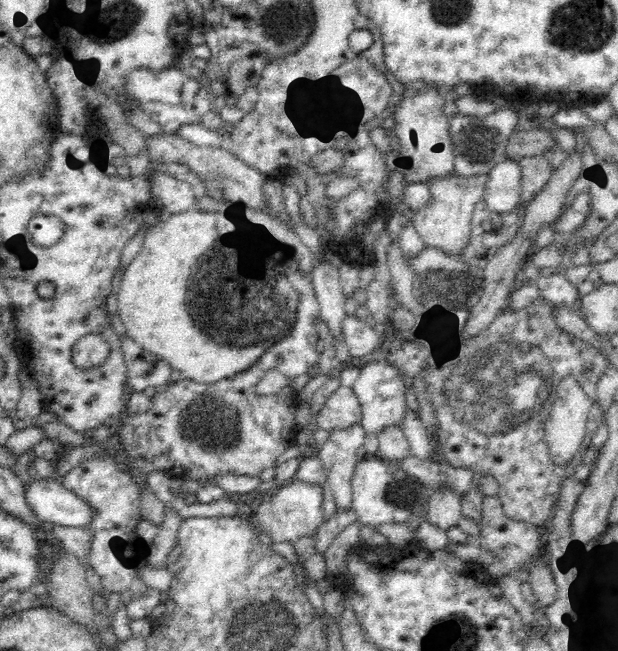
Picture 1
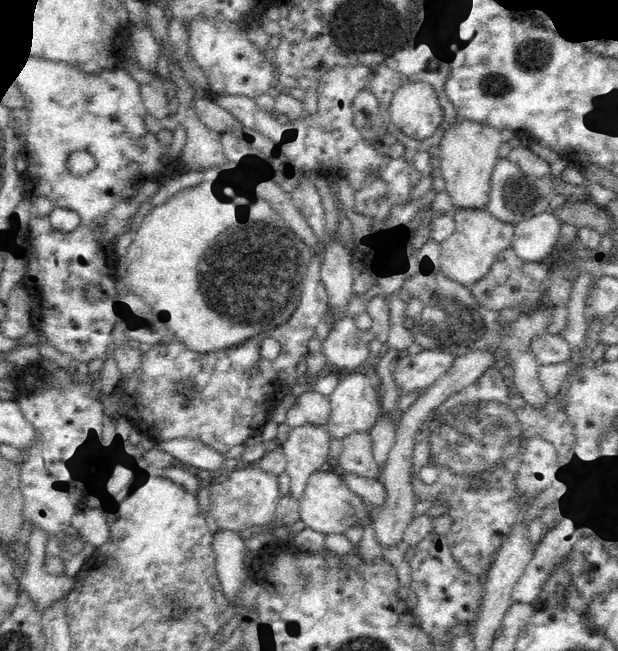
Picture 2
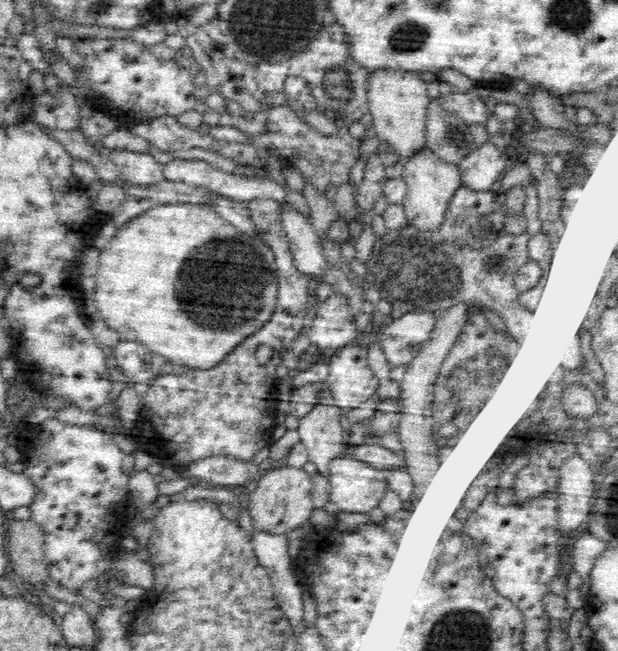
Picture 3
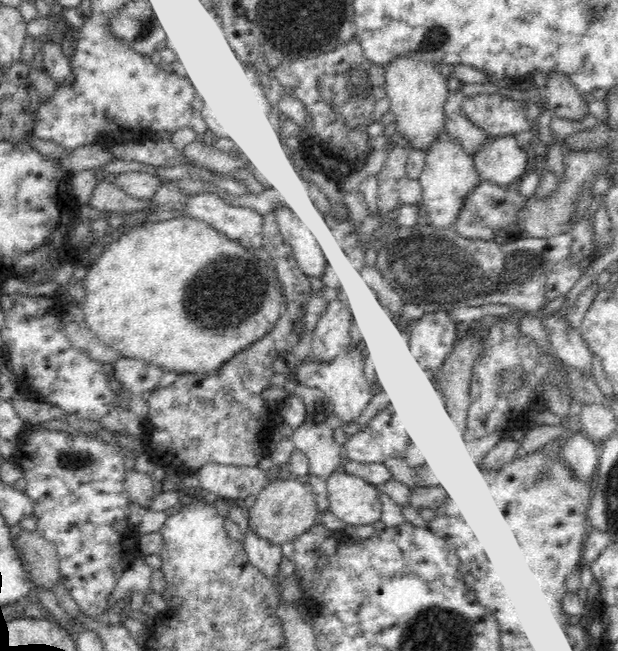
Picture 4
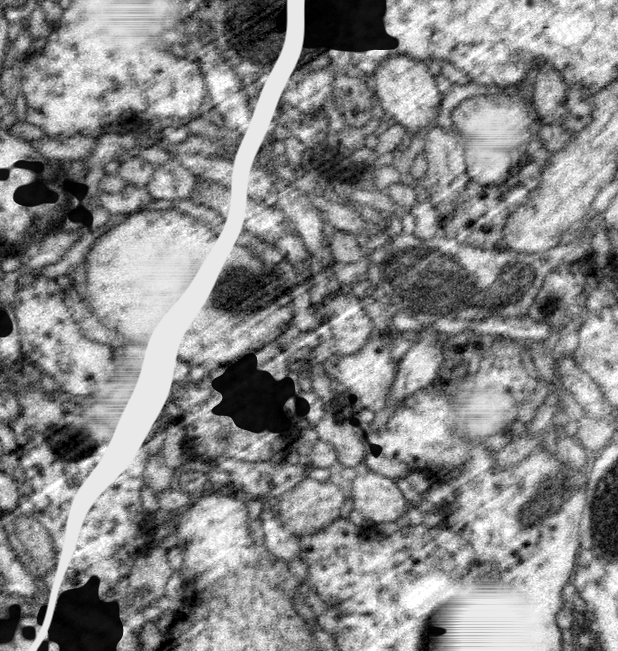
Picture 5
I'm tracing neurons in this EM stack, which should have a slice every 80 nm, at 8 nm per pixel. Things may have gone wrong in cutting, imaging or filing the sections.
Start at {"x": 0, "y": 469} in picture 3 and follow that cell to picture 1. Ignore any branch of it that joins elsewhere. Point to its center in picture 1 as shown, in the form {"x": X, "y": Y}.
{"x": 52, "y": 503}

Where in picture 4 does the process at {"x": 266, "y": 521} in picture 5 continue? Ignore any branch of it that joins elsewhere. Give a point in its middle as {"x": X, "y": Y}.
{"x": 267, "y": 556}

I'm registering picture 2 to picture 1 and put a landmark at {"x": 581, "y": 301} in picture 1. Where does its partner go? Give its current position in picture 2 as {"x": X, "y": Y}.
{"x": 578, "y": 375}

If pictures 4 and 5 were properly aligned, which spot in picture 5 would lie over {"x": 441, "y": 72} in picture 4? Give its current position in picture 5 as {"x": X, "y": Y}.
{"x": 438, "y": 81}

